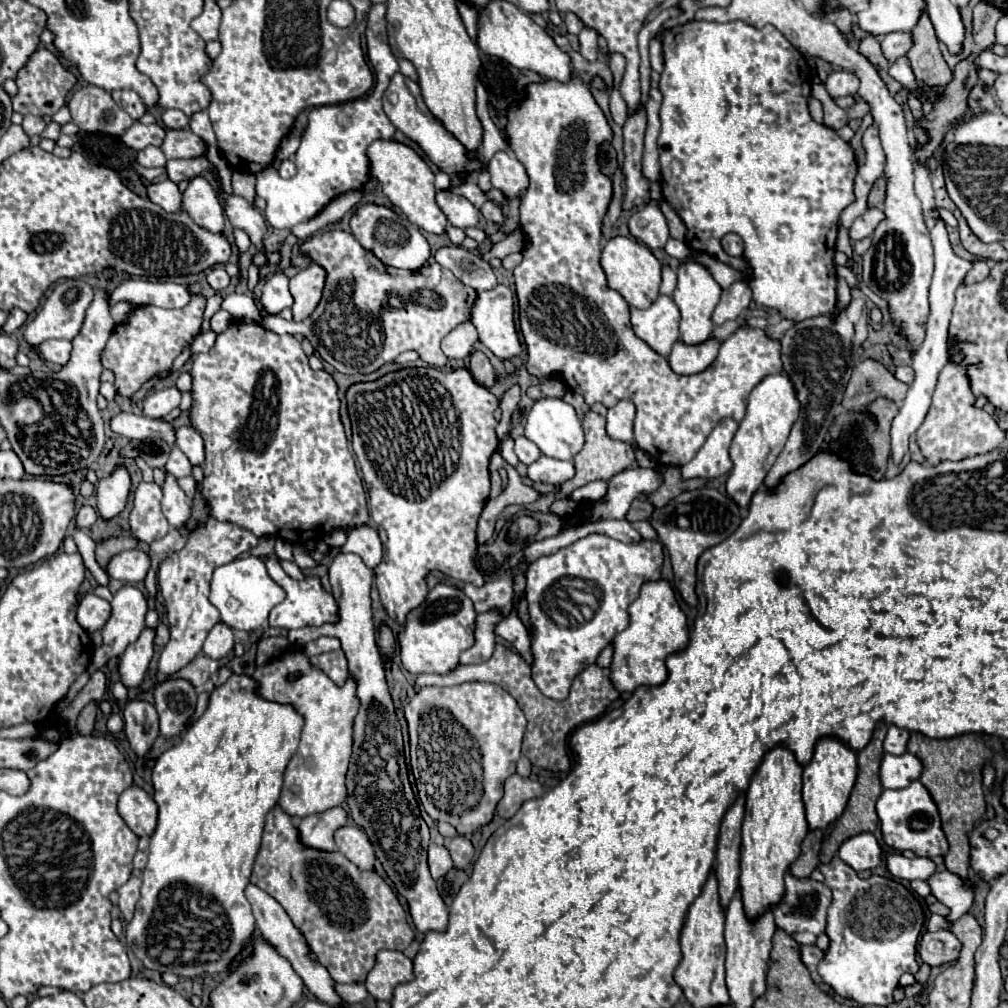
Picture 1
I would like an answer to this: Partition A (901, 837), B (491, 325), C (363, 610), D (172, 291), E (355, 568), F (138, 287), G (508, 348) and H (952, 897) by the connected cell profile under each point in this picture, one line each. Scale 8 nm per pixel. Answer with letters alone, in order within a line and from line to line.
A
B G
C E
D F
H

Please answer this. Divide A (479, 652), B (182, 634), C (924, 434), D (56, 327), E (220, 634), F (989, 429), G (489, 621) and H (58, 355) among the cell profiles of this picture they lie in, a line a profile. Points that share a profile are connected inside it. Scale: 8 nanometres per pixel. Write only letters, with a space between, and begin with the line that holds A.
A G
B
C F
D
E
H

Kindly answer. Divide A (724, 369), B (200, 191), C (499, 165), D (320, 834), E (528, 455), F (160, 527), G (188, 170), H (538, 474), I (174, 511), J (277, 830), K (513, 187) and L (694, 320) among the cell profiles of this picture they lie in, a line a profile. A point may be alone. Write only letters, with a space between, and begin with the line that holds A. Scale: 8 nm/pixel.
A
B
C K
D
E
F
G
H
I
J
L

